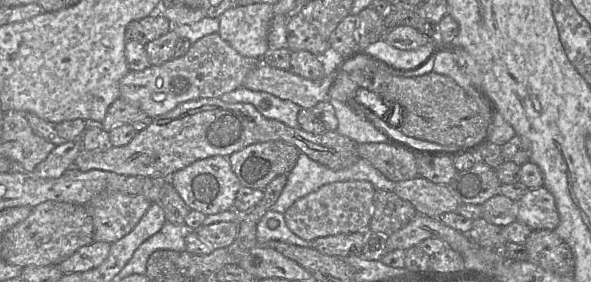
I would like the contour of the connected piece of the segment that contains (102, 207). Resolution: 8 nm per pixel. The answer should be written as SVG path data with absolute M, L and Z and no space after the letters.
M105 191L87 206L93 217L93 240L114 243L136 226L151 202L143 195Z

